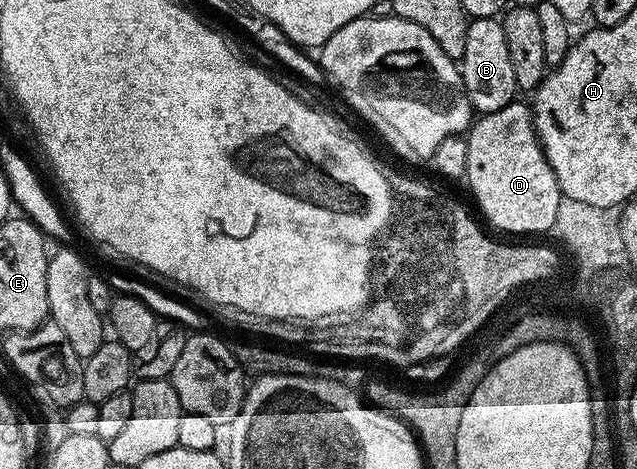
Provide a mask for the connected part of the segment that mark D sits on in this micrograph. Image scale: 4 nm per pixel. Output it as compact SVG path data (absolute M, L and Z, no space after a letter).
M515 102L495 112L479 115L465 133L468 146L468 162L464 180L470 183L470 192L478 203L480 211L486 215L485 223L499 228L502 232L547 232L556 222L556 210L564 199L556 174L542 149L542 143L534 129L534 114L529 103Z

